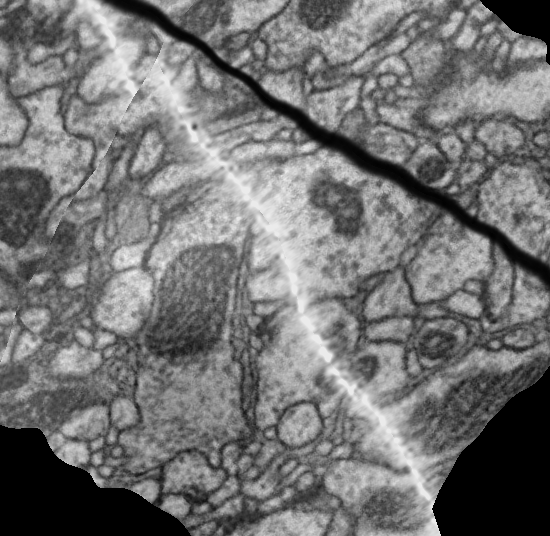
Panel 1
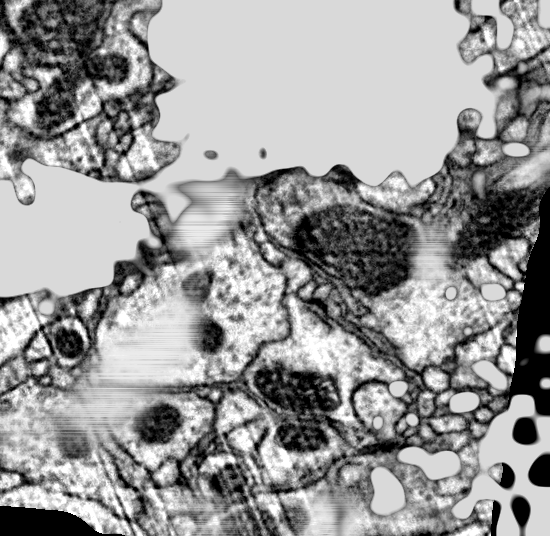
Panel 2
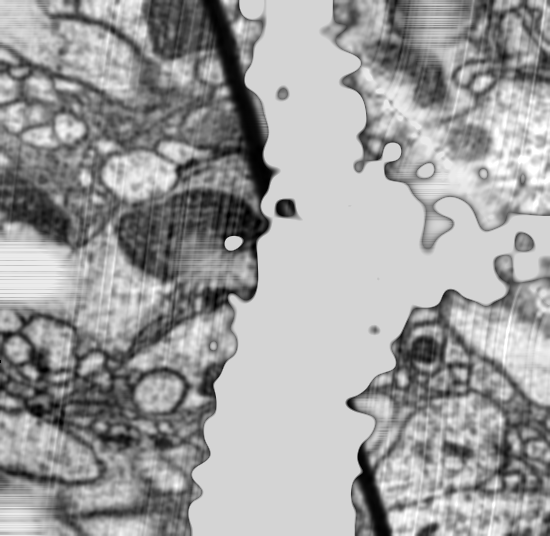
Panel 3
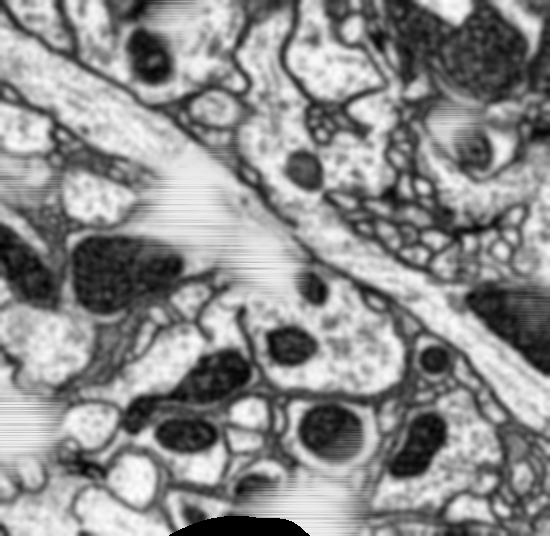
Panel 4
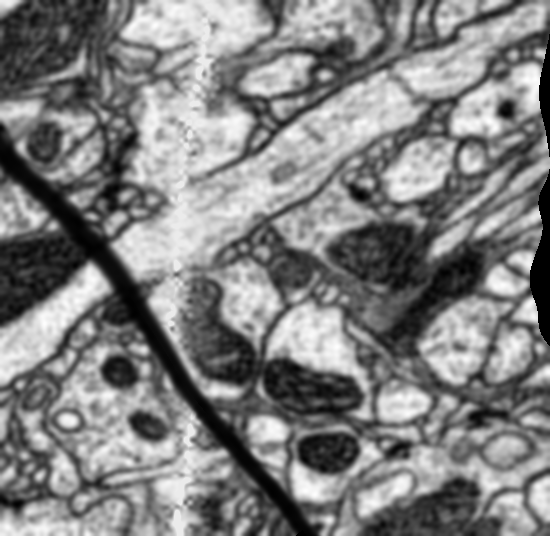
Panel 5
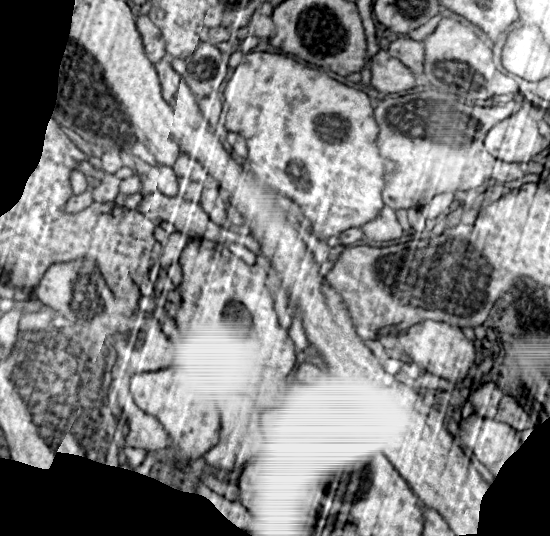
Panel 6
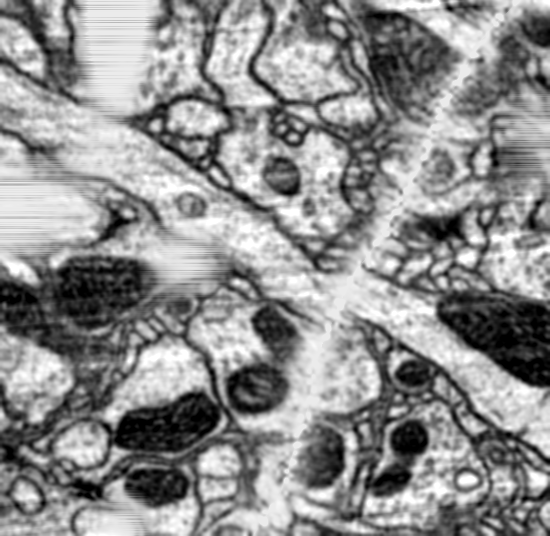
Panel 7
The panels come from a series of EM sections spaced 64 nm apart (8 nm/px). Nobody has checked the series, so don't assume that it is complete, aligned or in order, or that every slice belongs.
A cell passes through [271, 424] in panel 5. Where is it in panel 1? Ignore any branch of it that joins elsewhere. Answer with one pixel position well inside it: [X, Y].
[391, 296]

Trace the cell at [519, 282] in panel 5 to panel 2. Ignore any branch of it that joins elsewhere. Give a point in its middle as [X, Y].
[478, 270]

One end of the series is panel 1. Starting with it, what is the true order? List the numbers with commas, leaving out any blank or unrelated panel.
1, 3, 2, 6, 4, 7, 5

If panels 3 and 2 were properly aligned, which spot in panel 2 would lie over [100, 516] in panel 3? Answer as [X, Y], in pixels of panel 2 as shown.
[426, 529]

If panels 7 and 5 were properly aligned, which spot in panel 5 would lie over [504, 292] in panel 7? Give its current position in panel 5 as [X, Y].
[24, 234]

